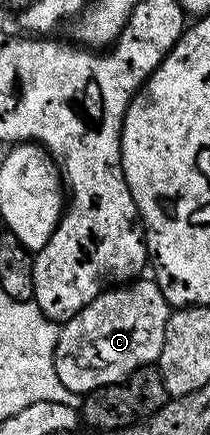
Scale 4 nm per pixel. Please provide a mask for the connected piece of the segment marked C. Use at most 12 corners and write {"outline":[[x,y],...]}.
{"outline":[[154,279],[108,287],[60,327],[61,386],[156,363],[172,309]]}

